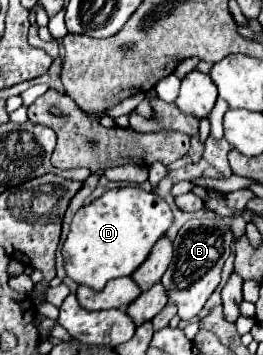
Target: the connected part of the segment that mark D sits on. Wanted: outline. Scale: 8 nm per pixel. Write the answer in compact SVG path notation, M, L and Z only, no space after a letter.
M140 186L110 188L76 212L62 248L66 274L76 284L100 292L110 280L130 276L148 258L152 246L168 232L172 222L172 210L152 192L146 192Z

